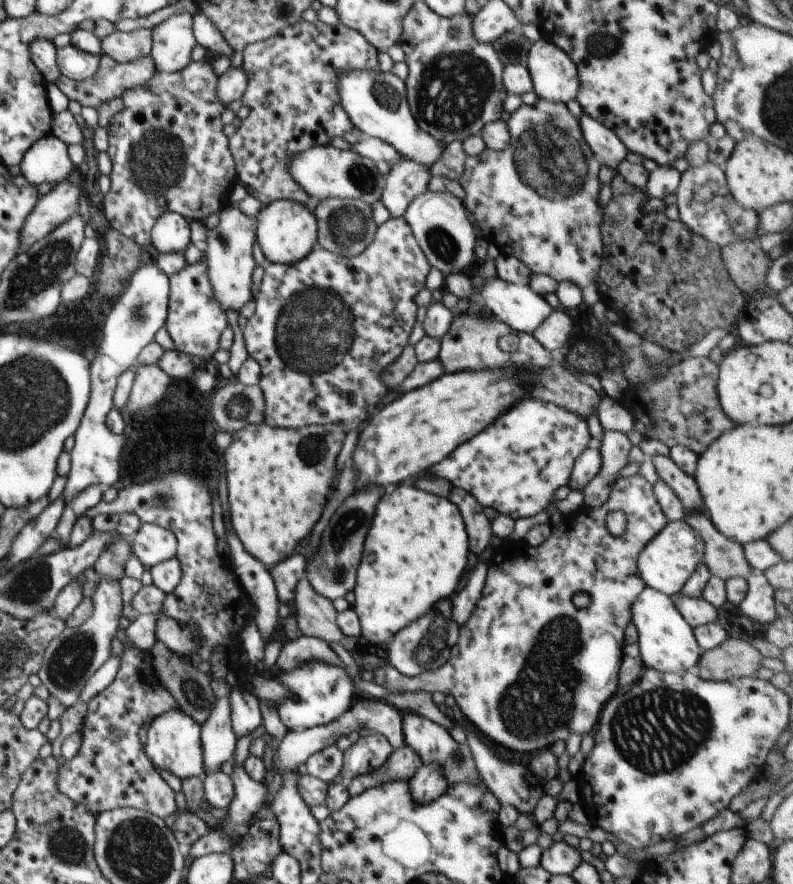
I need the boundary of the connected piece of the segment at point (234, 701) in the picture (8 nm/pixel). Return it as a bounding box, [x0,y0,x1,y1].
[229,689,263,737]

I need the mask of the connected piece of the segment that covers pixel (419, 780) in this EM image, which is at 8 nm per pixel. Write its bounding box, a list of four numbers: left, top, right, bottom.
[407,763,449,805]

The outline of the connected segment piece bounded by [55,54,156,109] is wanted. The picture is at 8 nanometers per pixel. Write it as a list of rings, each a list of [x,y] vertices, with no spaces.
[[[101,54],[98,70],[92,78],[75,81],[62,75],[55,83],[70,100],[76,100],[82,107],[94,107],[97,109],[103,102],[121,97],[127,90],[144,86],[144,83],[154,76],[155,71],[154,61],[151,56],[141,57],[129,63],[119,63],[110,58],[110,56]]]

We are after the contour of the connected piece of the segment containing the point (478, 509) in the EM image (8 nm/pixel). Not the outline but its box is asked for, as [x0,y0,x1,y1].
[446,487,493,555]

